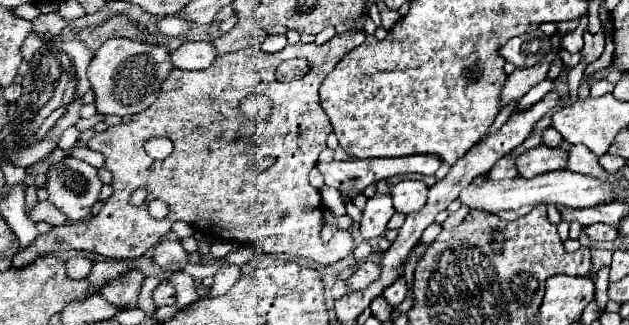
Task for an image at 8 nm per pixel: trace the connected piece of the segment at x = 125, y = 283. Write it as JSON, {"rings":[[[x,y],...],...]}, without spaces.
{"rings":[[[132,269],[132,271],[126,271],[124,275],[120,275],[116,279],[110,279],[100,289],[100,295],[108,303],[116,305],[118,309],[134,309],[138,303],[138,293],[140,293],[142,281],[144,281],[144,273]]]}

